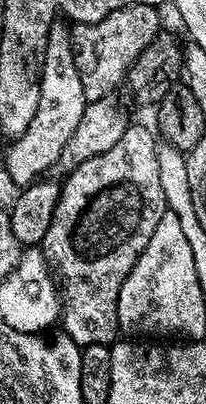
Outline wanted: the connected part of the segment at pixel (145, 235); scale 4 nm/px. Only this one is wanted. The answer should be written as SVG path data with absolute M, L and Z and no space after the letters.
M127 126L124 137L120 137L112 149L104 149L104 153L96 157L88 157L88 161L65 176L66 183L61 184L56 213L52 213L52 225L48 225L48 233L44 233L44 241L40 244L60 292L61 330L81 348L97 343L110 345L119 338L120 289L128 273L132 273L140 253L144 253L148 241L152 241L152 233L168 209L164 189L160 189L160 143L155 132L151 128L150 131L146 127Z

